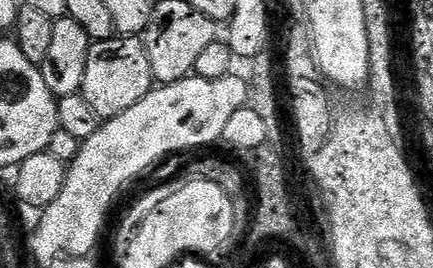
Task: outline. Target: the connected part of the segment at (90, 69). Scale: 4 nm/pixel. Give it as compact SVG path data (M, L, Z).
M116 35L92 44L85 63L85 79L81 90L85 103L100 119L116 117L141 103L156 84L153 63L149 63L148 42L139 35Z

